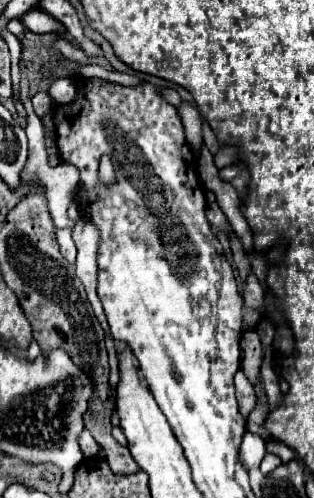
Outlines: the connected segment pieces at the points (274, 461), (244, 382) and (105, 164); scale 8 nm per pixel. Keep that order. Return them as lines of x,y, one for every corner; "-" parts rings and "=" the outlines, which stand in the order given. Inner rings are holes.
267,453
260,464
260,470
266,476
266,474
278,467
279,464
281,464
281,459
278,456
=
242,370
236,372
234,376
234,386
236,386
236,398
238,398
238,404
240,404
240,412
244,418
248,418
248,414
254,410
256,406
256,392
254,392
254,386
248,382
246,374
=
108,156
102,158
102,166
100,166
100,182
104,184
112,184
114,182
114,166
110,162

